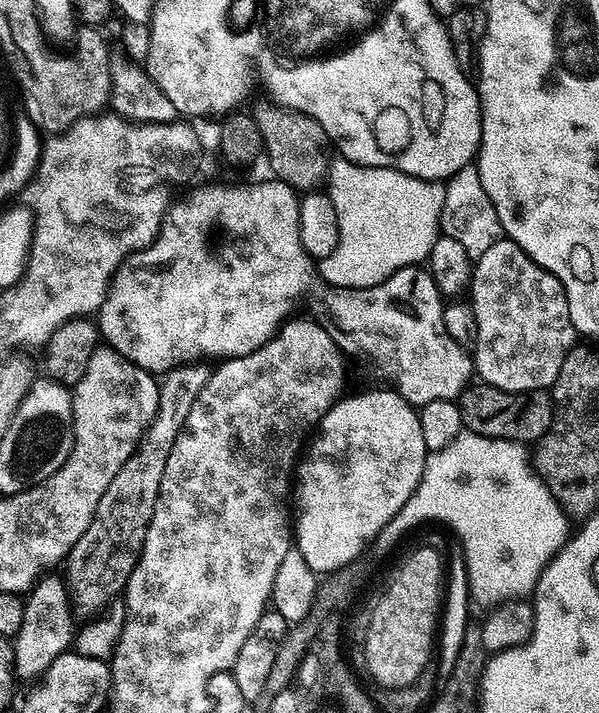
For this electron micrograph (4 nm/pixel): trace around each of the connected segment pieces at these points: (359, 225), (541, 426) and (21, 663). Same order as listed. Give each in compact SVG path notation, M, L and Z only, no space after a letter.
M336 158L328 169L326 193L337 211L340 242L329 257L319 261L318 276L332 284L333 289L378 286L398 270L423 265L429 259L437 237L441 235L445 185L435 180L423 180L399 172L396 168L375 168Z
M491 386L479 387L465 391L459 401L463 423L467 427L469 424L472 427L469 429L473 433L488 436L491 440L516 440L528 446L531 445L531 440L540 440L551 430L553 396L551 391L507 392Z
M50 572L32 586L25 597L22 627L12 640L13 673L17 679L39 679L49 668L50 662L54 662L56 657L71 647L76 633L72 608L72 596L62 576L60 578Z

